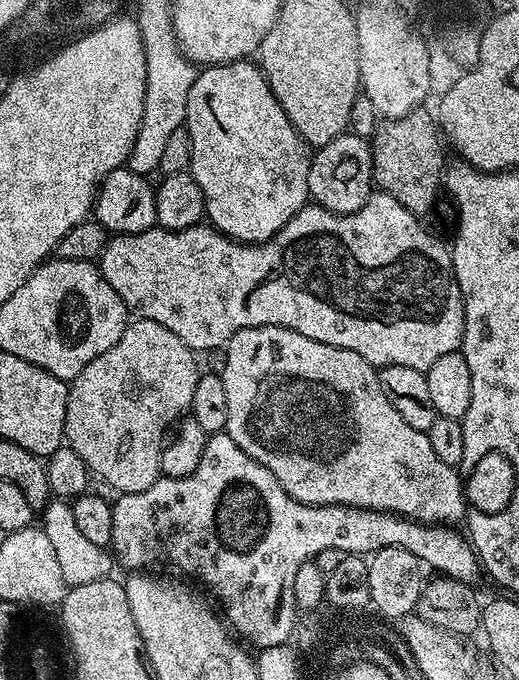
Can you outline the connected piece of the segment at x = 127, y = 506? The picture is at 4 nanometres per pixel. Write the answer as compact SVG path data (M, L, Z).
M227 431L213 432L209 435L206 450L202 450L202 458L199 459L198 468L194 470L194 474L190 474L186 478L161 476L159 480L154 482L154 486L150 486L144 492L126 492L117 495L115 498L117 500L114 500L112 504L114 534L112 535L110 551L118 561L119 567L121 564L124 568L132 568L128 570L156 570L156 567L161 564L164 568L181 568L186 575L193 576L196 580L201 580L220 599L220 604L224 607L224 612L222 611L223 619L230 625L231 631L237 637L247 641L249 645L256 644L257 649L269 648L270 642L279 642L280 644L280 638L272 638L272 632L274 632L274 606L276 606L280 588L283 587L284 582L294 582L292 572L298 574L298 566L302 566L308 560L316 557L318 550L336 548L339 552L345 554L371 554L383 548L401 548L402 550L410 550L410 554L414 554L420 559L421 565L427 566L429 569L431 569L430 567L437 568L437 573L446 575L451 580L460 580L464 584L475 585L477 583L476 579L482 576L480 558L476 555L476 550L472 547L469 537L464 534L459 536L455 527L418 524L415 520L407 520L406 517L398 516L394 512L371 512L368 508L345 508L339 504L326 504L323 506L299 504L293 496L286 494L286 490L280 485L278 478L274 478L274 474L270 474L270 470L266 470L266 466L262 466L254 458L250 458L250 454L246 454L246 450L242 450L238 446L238 442L234 442L234 438L228 436Z

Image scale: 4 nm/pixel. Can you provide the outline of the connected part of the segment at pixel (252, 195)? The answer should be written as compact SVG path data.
M243 58L231 63L214 64L197 71L194 86L190 86L186 127L190 134L190 146L192 147L190 171L192 177L198 182L198 186L202 186L204 214L207 223L218 229L223 236L229 236L232 240L241 240L243 244L261 244L262 241L269 240L271 236L278 234L278 230L282 230L282 226L286 226L286 222L290 222L290 218L294 214L298 214L298 210L309 203L308 179L310 178L313 153L310 151L309 144L298 134L298 130L294 130L290 118L286 118L286 110L282 110L282 106L278 106L278 98L274 98L259 63Z

